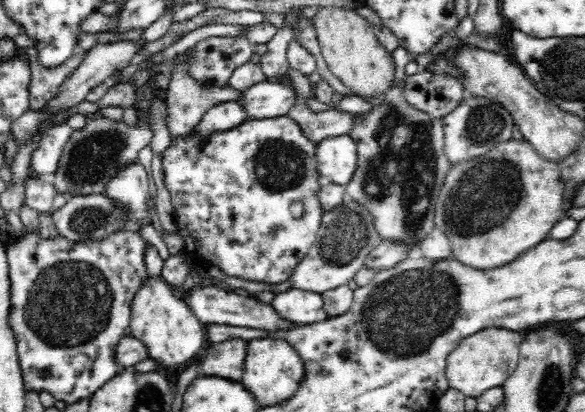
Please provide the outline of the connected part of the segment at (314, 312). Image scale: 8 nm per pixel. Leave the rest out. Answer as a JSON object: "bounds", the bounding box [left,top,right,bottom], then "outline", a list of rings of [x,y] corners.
{"bounds":[270,288,328,326],"outline":[[[291,288],[283,293],[278,292],[270,305],[280,319],[290,321],[293,326],[322,322],[328,317],[321,295],[305,290]]]}

